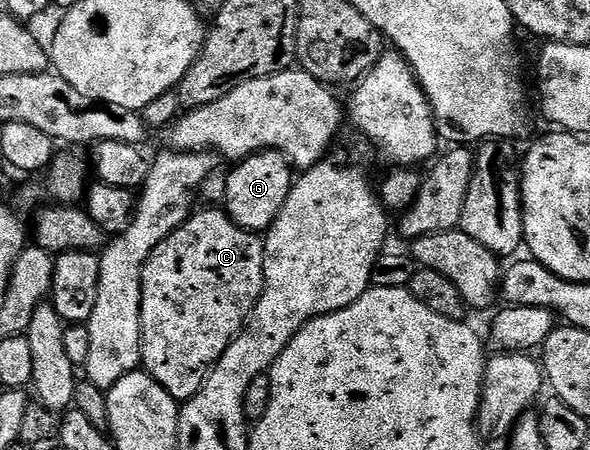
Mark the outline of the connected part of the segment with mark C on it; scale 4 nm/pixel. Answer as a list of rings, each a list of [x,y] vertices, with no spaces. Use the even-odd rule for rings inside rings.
[[[216,208],[193,211],[181,228],[174,229],[152,251],[142,270],[142,368],[178,402],[189,400],[204,385],[204,379],[236,339],[264,289],[264,240],[257,233],[238,226],[227,212]]]

